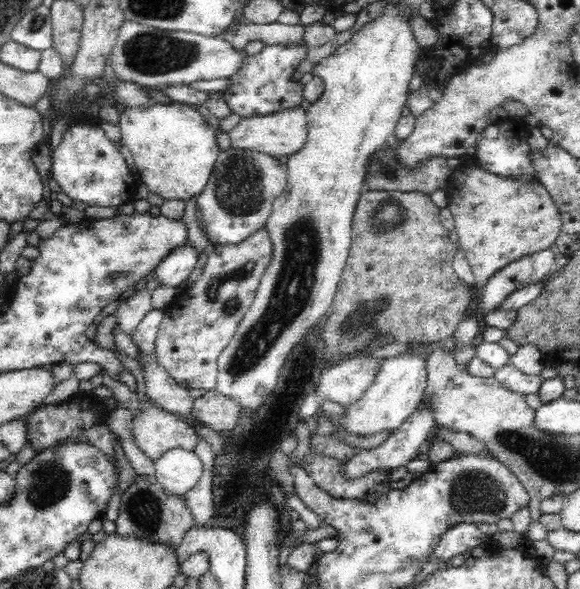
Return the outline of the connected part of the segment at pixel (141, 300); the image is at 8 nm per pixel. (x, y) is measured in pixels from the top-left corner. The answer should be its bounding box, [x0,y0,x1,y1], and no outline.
[116,289,152,334]

